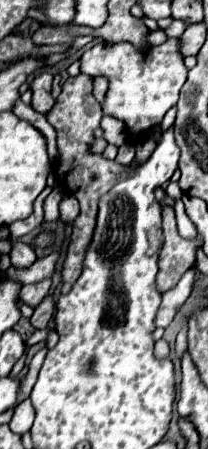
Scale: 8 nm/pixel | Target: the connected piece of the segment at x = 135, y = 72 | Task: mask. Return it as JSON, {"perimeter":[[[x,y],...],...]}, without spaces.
{"perimeter":[[[176,38],[166,40],[162,46],[154,46],[148,52],[136,50],[128,42],[118,42],[108,48],[102,44],[92,46],[80,58],[80,72],[88,76],[108,78],[108,92],[102,102],[104,116],[118,118],[126,124],[128,138],[132,142],[142,140],[156,124],[162,122],[164,114],[178,102],[182,84],[186,82],[184,58],[178,52],[180,42]]]}

